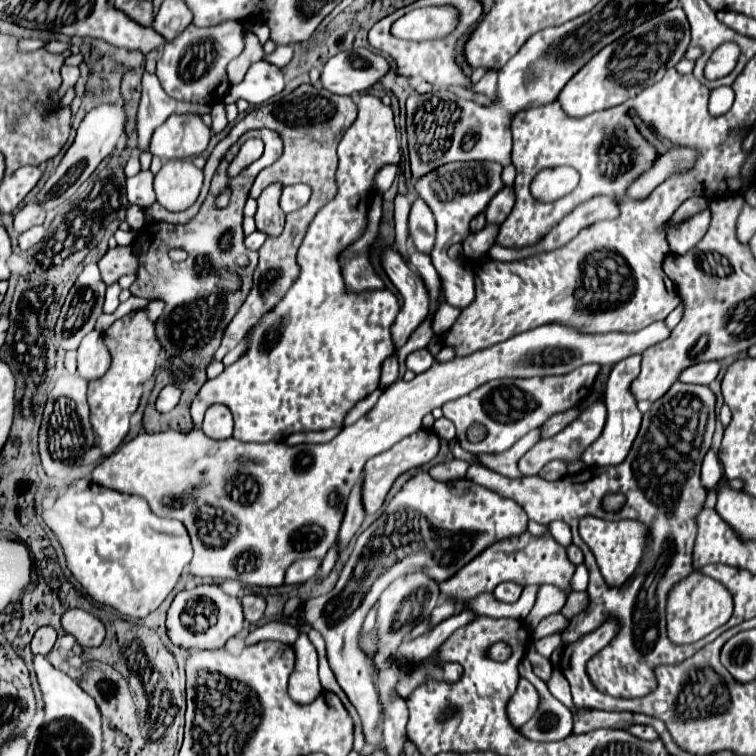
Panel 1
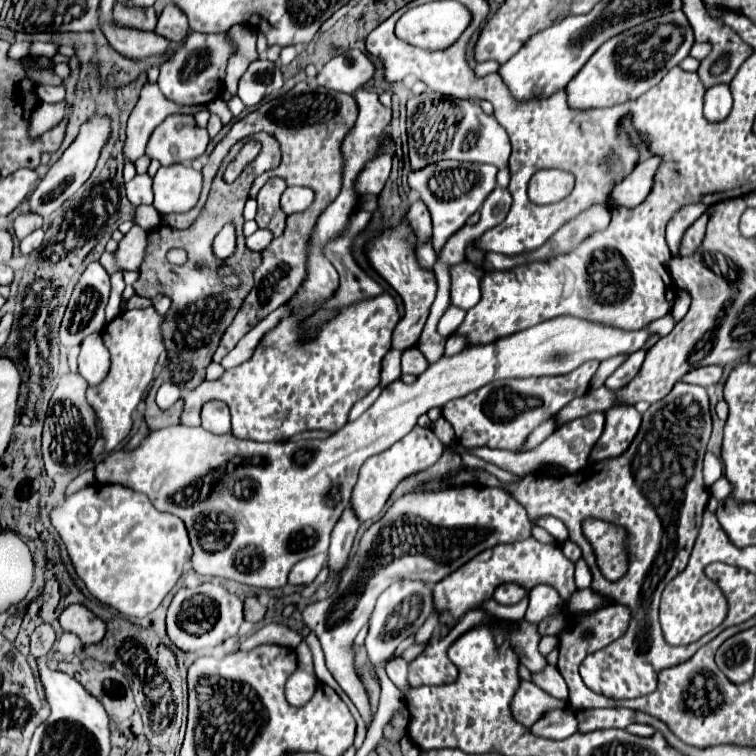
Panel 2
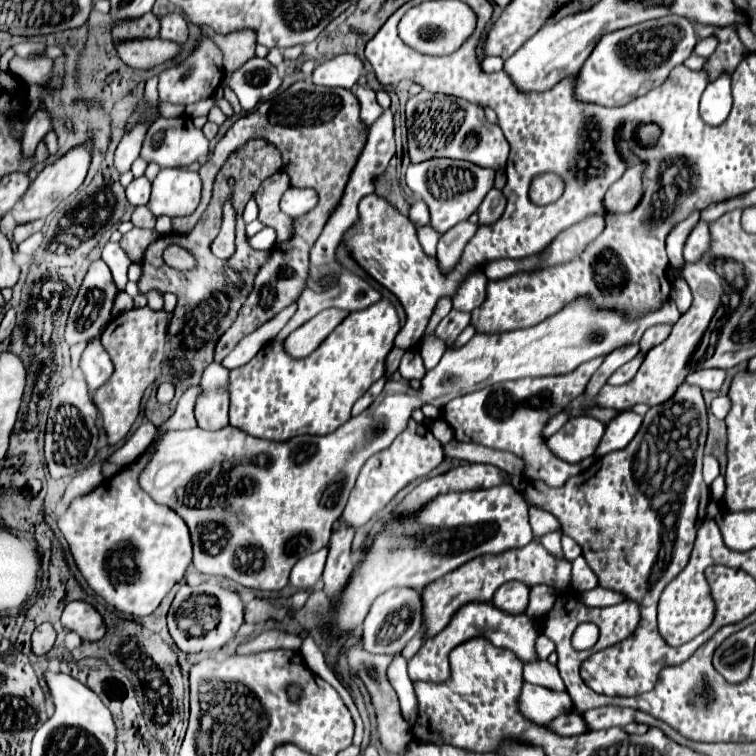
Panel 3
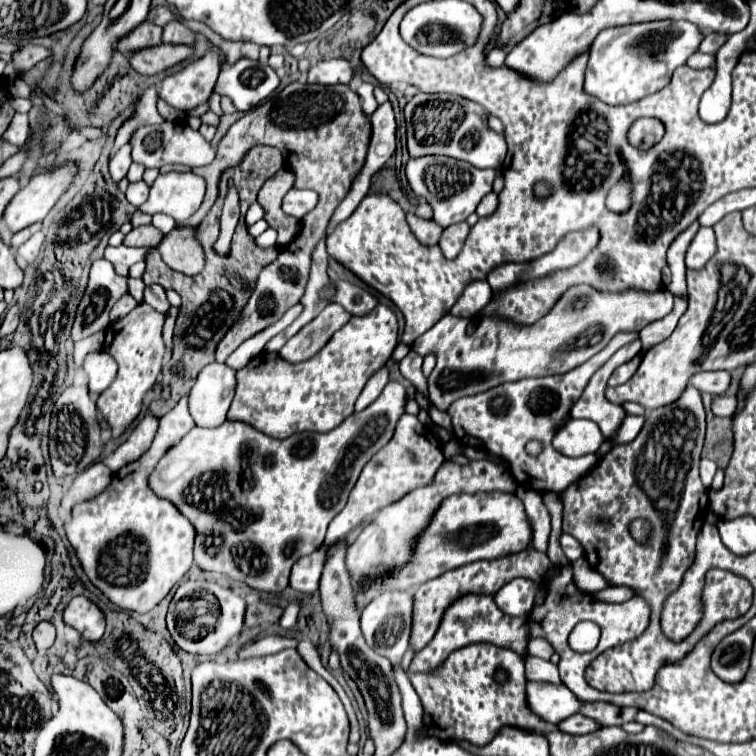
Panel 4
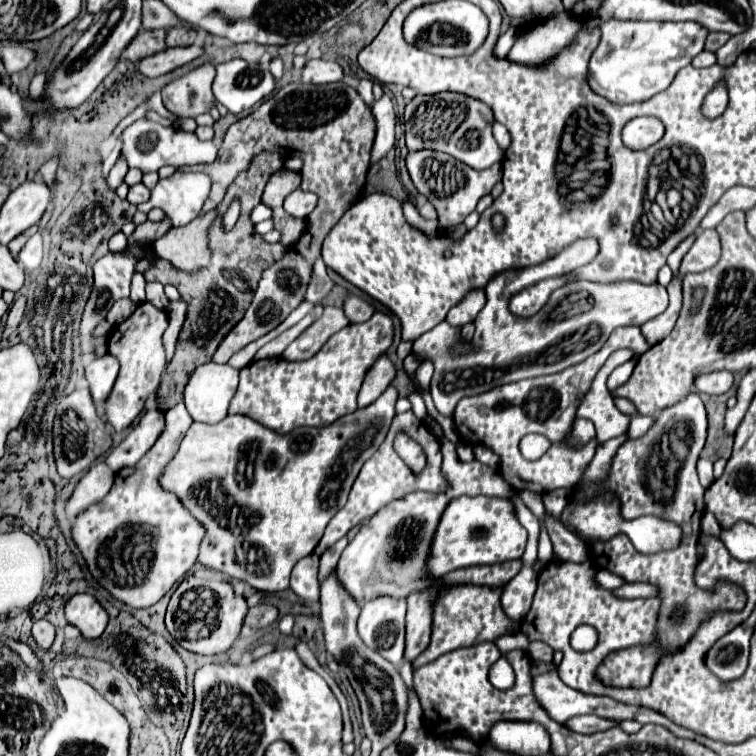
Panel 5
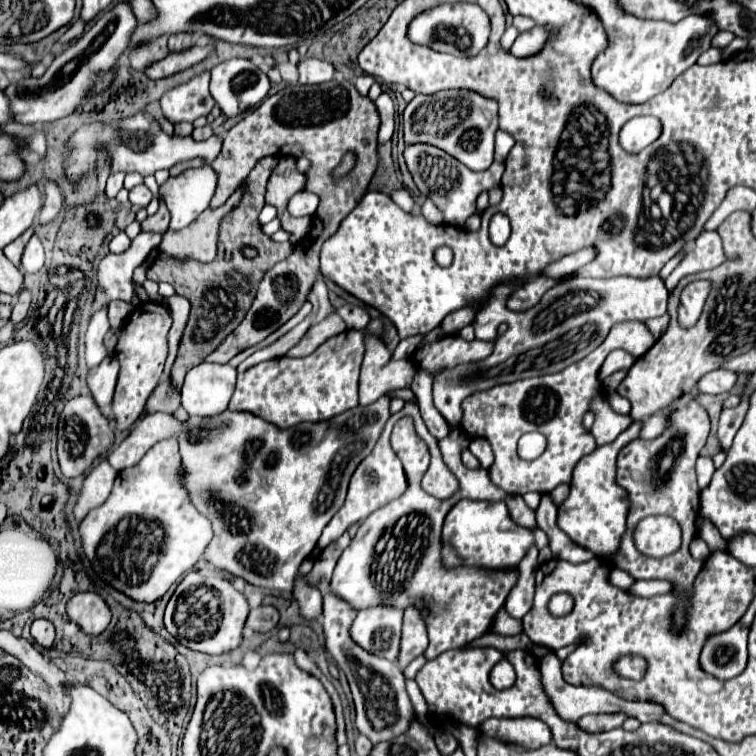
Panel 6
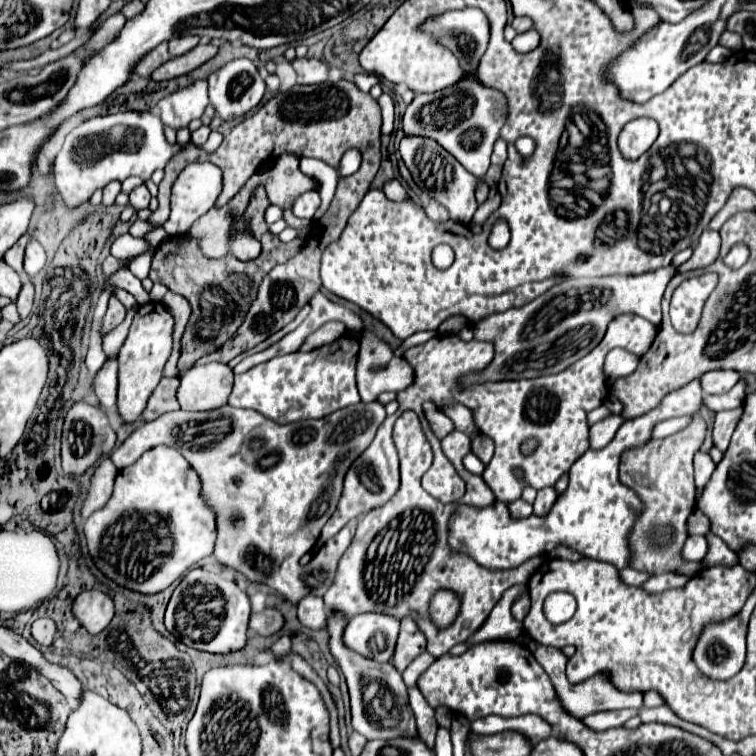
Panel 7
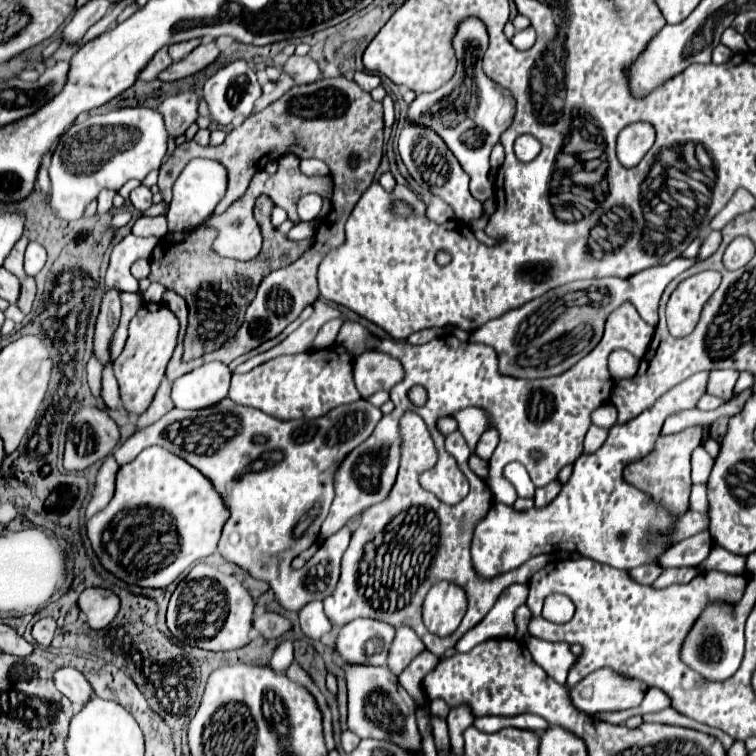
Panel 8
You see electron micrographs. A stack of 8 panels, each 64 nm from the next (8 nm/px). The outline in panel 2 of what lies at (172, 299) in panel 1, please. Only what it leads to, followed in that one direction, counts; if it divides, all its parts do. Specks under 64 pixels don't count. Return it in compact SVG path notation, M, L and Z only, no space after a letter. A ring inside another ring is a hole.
M260 132L256 136L240 140L238 144L234 144L230 148L228 156L224 158L224 162L212 182L208 202L206 202L204 210L200 212L200 216L196 218L196 222L192 224L192 228L176 230L170 226L158 226L148 236L144 262L140 266L140 278L134 282L134 290L138 296L146 296L146 298L154 298L158 294L166 294L172 298L172 308L168 310L166 320L164 320L164 328L162 328L164 344L168 350L168 362L162 368L152 390L146 396L146 424L150 430L160 430L164 426L178 424L178 416L180 416L180 408L182 408L182 402L176 402L172 408L160 410L154 402L156 388L162 382L174 382L180 388L196 388L200 382L204 382L204 370L212 362L212 354L216 352L216 346L218 346L222 334L232 324L244 298L252 290L252 274L260 266L262 254L248 250L248 246L244 242L246 238L242 234L242 224L244 224L242 208L250 196L250 188L252 188L254 180L260 174L274 170L278 164L280 164L280 146L274 136ZM248 140L260 142L262 150L256 156L256 160L252 160L232 184L226 184L224 170L238 156L238 152L242 150L242 146ZM228 220L234 222L234 226L236 226L236 252L226 260L218 260L212 254L212 240ZM170 248L184 248L188 252L188 264L184 264L184 266L168 264L166 252Z

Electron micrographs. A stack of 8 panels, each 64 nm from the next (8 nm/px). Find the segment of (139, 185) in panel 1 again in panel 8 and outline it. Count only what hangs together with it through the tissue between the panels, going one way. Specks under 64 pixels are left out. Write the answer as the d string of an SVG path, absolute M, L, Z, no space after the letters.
M138 186L136 190L132 190L130 202L132 202L132 206L134 206L136 210L140 210L140 212L144 212L146 208L150 208L150 206L152 206L152 192L150 192L150 188Z

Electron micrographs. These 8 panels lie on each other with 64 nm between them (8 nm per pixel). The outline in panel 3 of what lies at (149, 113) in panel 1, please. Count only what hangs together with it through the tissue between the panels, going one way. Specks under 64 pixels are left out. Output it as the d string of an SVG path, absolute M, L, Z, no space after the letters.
M148 124L136 126L136 128L134 128L128 136L124 136L122 142L118 144L116 154L114 154L114 168L118 170L118 174L128 172L130 166L132 166L132 162L138 158L140 144L142 144L142 138L144 138L146 128L148 128Z

